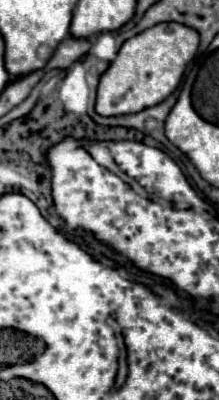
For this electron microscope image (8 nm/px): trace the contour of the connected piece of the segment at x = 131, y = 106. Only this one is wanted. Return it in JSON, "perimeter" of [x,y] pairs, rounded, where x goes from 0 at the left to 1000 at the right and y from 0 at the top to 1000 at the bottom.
{"perimeter":[[[731,58],[584,98],[502,168],[466,183],[447,213],[438,278],[457,288],[575,288],[630,283],[749,253],[822,208],[849,163],[877,153],[913,108],[895,73],[822,58]]]}

